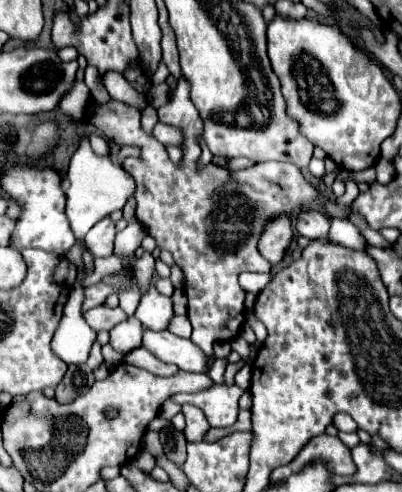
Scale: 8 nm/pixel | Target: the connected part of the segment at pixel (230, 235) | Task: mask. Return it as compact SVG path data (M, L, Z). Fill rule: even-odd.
M184 75L178 79L178 87L174 89L172 99L170 99L166 105L162 105L162 115L164 115L164 117L162 117L164 123L168 123L168 125L176 125L176 127L180 127L180 129L184 131L184 137L186 137L186 139L184 139L184 147L182 147L182 151L184 151L182 167L176 167L176 165L170 161L170 157L168 157L168 153L166 153L166 149L164 149L162 143L158 143L152 135L144 133L144 129L142 129L142 125L140 125L140 111L138 111L136 107L128 105L128 103L122 103L122 101L110 101L108 105L92 103L92 107L90 107L90 111L88 111L88 121L94 123L96 127L100 127L102 133L130 133L130 137L144 135L144 139L140 139L140 143L136 143L136 145L142 147L142 157L138 157L138 159L136 159L136 157L126 157L126 159L122 161L122 167L124 167L128 173L132 173L132 177L134 177L136 183L138 183L138 191L136 191L136 203L138 203L138 207L136 207L136 215L138 215L138 221L146 227L148 235L152 235L152 237L156 239L156 243L160 245L160 249L168 249L168 251L172 253L174 261L180 265L180 269L182 269L184 275L186 275L186 281L184 281L184 287L186 287L186 289L184 289L184 291L186 291L186 297L188 297L188 319L190 319L190 323L192 323L192 327L194 327L190 339L192 339L192 343L196 343L196 345L204 351L204 355L208 357L208 365L210 365L210 363L212 363L212 345L214 345L214 341L220 341L220 339L234 339L234 337L238 335L240 325L244 323L244 291L242 291L242 287L238 285L238 275L240 275L242 271L270 273L270 263L268 263L268 261L258 253L258 249L256 249L258 235L260 235L260 225L264 223L264 219L274 217L276 213L288 213L288 211L292 211L292 209L300 209L300 207L314 207L314 203L324 205L324 209L326 209L330 215L334 215L334 217L344 217L346 211L344 211L338 203L322 199L322 197L318 195L318 191L316 191L316 189L302 177L302 173L300 173L300 169L298 169L296 165L288 165L288 163L280 163L280 161L268 161L268 163L258 163L258 165L254 165L254 167L250 167L250 169L236 171L236 173L226 173L226 171L222 171L222 169L216 169L214 165L208 165L208 167L204 167L202 171L198 171L198 169L196 169L196 161L198 161L198 157L200 157L200 145L198 145L198 139L204 135L204 121L202 121L200 113L196 111L196 107L192 105L192 99L190 99L190 81L188 81Z

